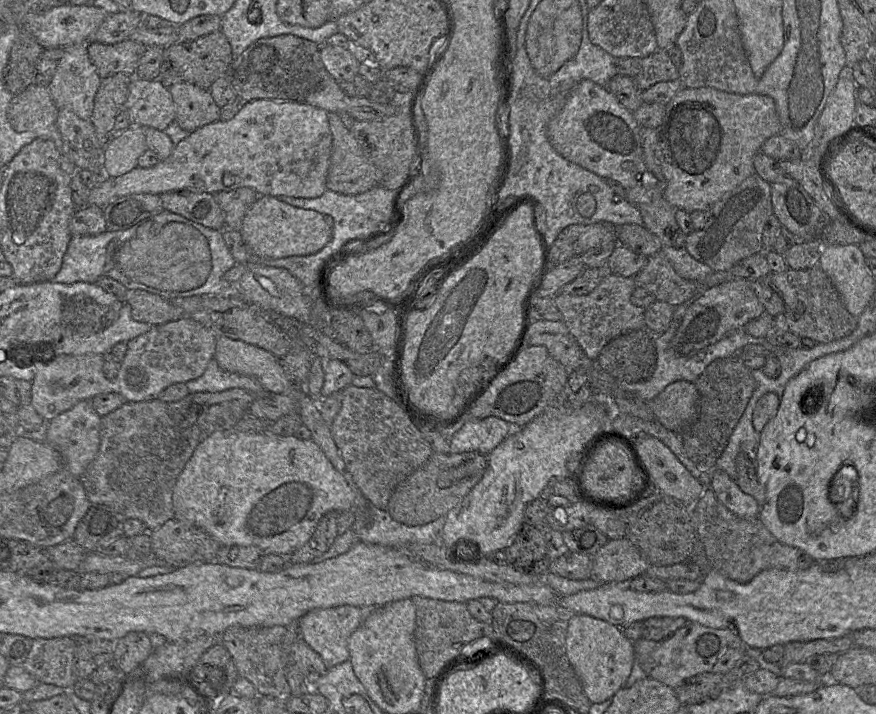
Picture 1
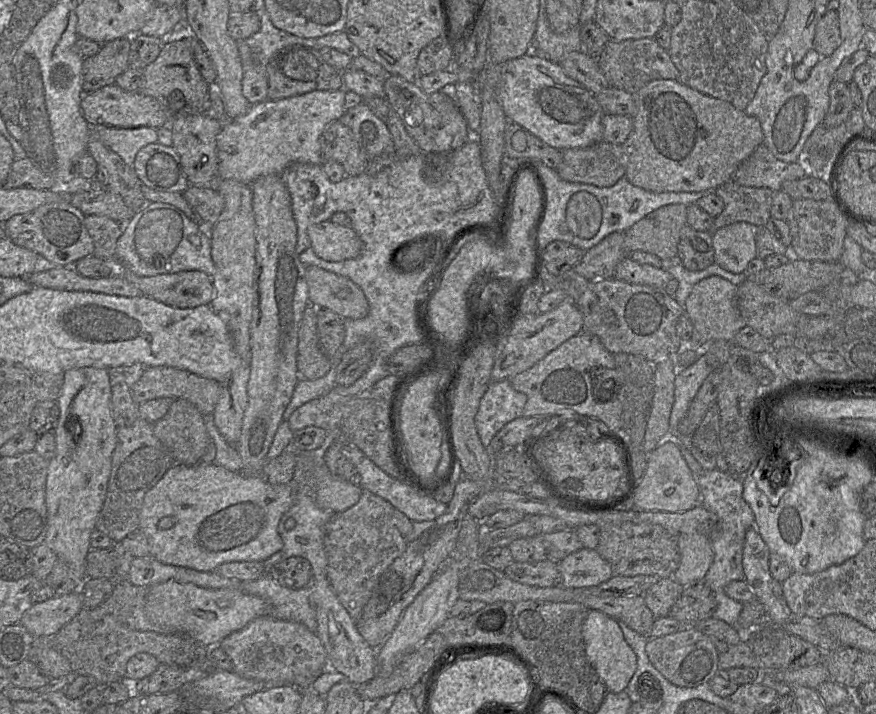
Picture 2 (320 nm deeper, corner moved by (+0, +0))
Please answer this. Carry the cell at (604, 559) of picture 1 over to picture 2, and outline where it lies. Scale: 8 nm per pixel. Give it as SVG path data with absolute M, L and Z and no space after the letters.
M582 547L558 562L560 585L566 588L597 586L610 579L612 569L595 549Z

